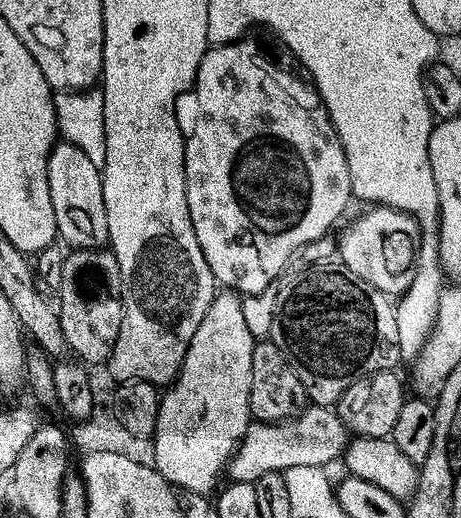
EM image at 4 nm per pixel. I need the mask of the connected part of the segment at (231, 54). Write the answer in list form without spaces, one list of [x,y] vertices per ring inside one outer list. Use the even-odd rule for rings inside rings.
[[[250,38],[234,40],[230,44],[215,44],[207,47],[202,55],[198,73],[192,85],[192,92],[198,95],[199,116],[194,120],[194,129],[189,129],[186,142],[186,197],[188,198],[188,214],[192,218],[192,226],[196,230],[196,242],[200,242],[200,250],[204,250],[204,262],[212,270],[215,281],[223,289],[233,290],[239,294],[254,296],[264,286],[275,283],[278,275],[286,268],[286,263],[297,252],[301,253],[306,245],[321,241],[321,236],[337,222],[342,211],[352,201],[350,191],[350,175],[348,174],[348,158],[344,158],[344,150],[340,138],[322,105],[318,89],[307,82],[301,75],[289,72],[278,64],[273,64]]]

